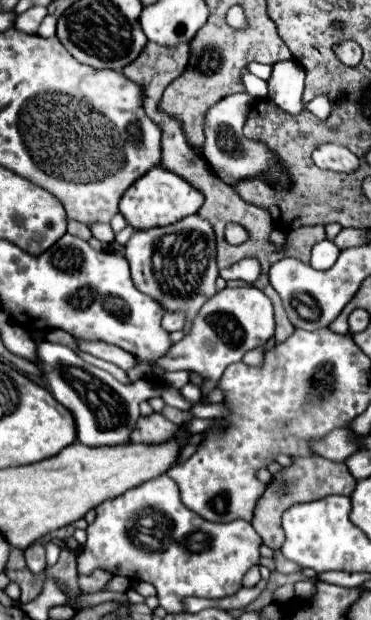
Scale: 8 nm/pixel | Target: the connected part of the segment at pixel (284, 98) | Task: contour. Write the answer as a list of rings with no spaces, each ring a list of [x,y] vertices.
[[[295,60],[277,62],[272,68],[270,99],[282,110],[296,115],[303,111],[303,80],[305,72]]]

